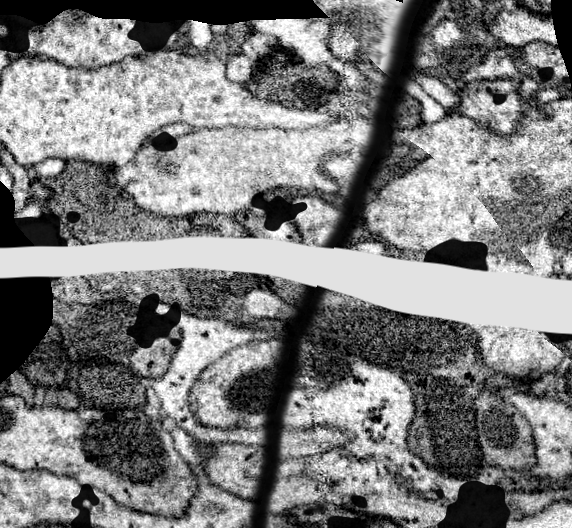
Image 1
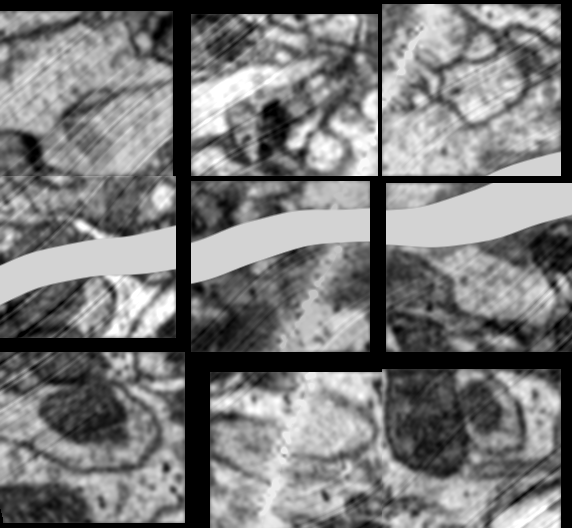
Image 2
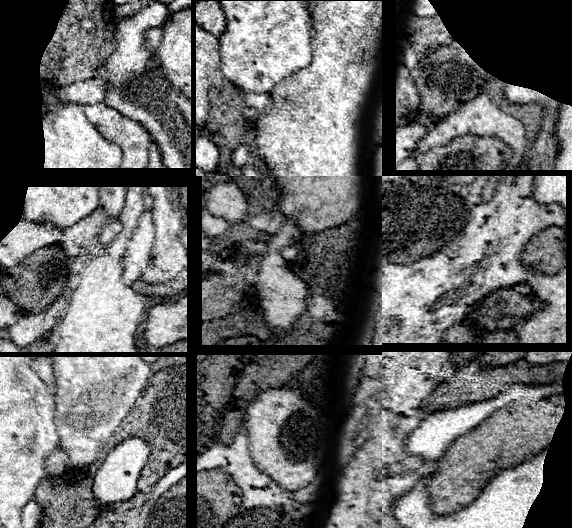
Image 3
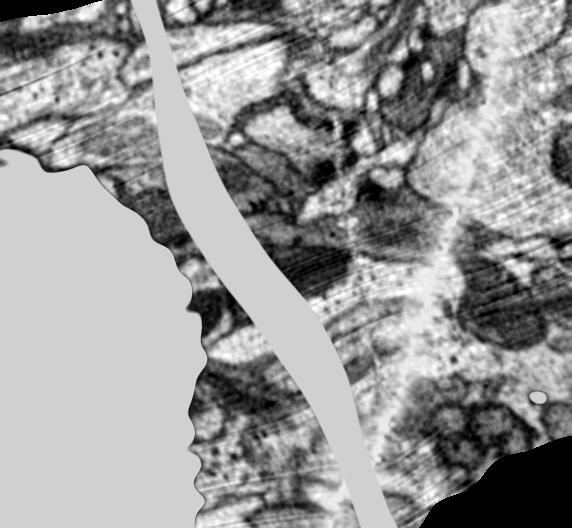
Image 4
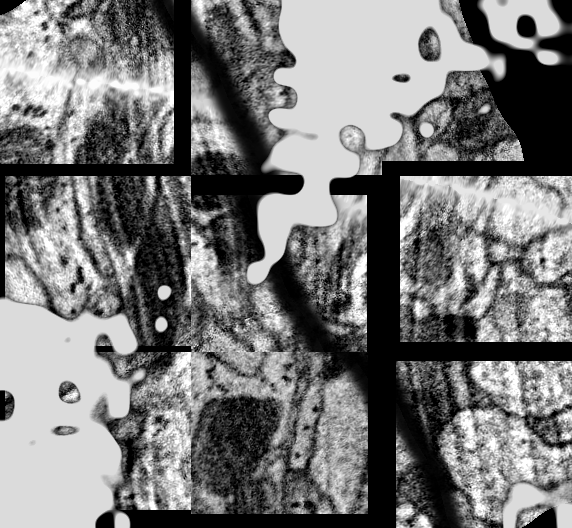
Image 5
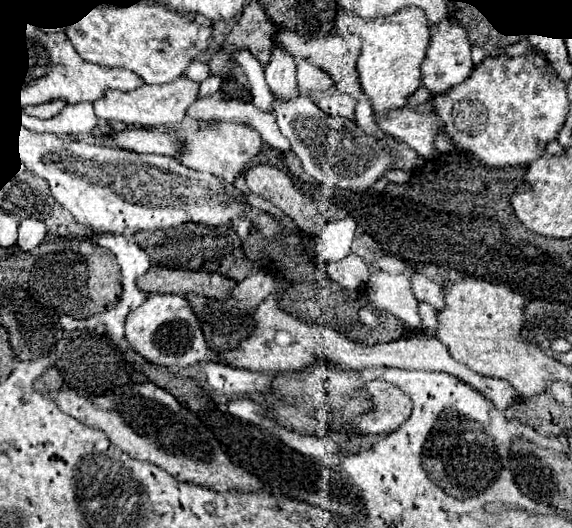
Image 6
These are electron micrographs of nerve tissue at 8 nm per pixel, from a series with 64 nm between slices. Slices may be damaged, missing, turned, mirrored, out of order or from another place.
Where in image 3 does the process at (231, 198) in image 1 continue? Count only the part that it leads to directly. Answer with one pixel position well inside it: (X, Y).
(101, 376)

